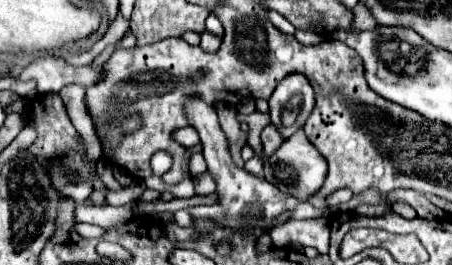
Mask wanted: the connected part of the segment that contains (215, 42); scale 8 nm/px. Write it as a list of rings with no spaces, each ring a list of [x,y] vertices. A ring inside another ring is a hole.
[[[208,30],[202,32],[202,44],[200,44],[200,46],[202,46],[206,52],[216,52],[216,50],[220,48],[220,44],[222,44],[222,38],[220,38],[220,36],[216,36],[216,34],[208,32]]]

